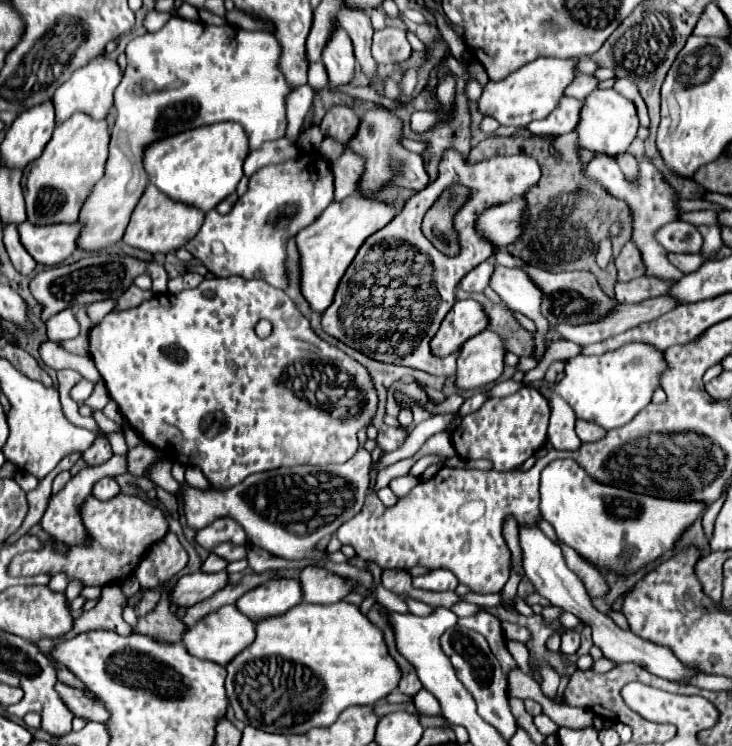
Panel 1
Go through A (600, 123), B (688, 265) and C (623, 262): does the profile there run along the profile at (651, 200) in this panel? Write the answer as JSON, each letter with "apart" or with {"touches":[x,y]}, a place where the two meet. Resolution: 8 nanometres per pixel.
{"A":{"touches":[604,154]},"B":{"touches":[674,265]},"C":{"touches":[640,255]}}

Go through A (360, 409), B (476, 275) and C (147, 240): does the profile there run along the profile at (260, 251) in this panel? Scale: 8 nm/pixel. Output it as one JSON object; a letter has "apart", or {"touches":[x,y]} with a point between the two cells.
{"A":{"touches":[250,278]},"B":"apart","C":{"touches":[196,231]}}

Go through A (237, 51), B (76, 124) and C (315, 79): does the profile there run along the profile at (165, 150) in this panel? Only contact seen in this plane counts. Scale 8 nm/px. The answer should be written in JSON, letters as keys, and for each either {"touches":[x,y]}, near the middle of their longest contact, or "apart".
{"A":{"touches":[190,129]},"B":"apart","C":"apart"}

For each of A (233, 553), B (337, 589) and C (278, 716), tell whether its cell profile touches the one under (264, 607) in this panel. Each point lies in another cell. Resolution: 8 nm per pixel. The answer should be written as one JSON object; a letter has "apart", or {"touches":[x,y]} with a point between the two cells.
{"A":"apart","B":{"touches":[301,589]},"C":{"touches":[280,613]}}

